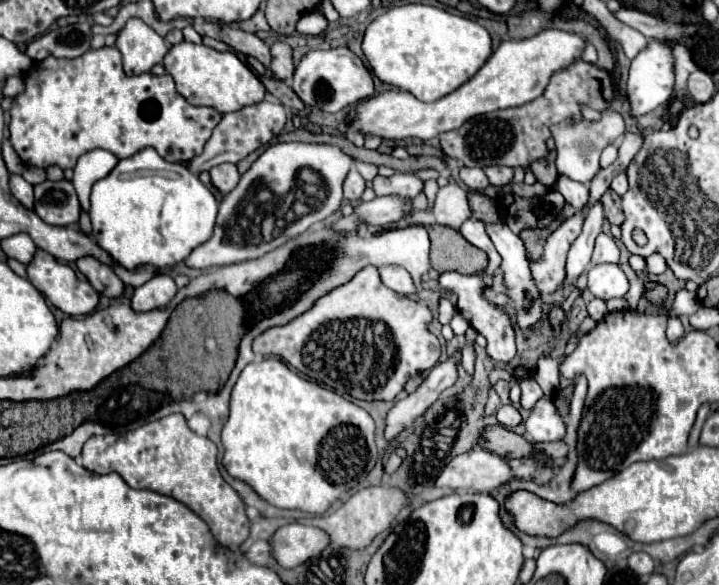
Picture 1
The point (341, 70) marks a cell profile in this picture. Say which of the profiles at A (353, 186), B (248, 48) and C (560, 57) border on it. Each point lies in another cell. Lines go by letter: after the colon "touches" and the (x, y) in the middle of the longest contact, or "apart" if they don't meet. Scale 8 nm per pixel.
A: apart
B: apart
C: touches (366, 99)

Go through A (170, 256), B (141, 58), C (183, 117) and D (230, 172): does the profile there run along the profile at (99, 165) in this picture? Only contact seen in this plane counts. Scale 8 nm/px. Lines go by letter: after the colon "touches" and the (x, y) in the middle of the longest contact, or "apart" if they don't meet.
A: touches (99, 180)
B: apart
C: touches (95, 148)
D: apart

